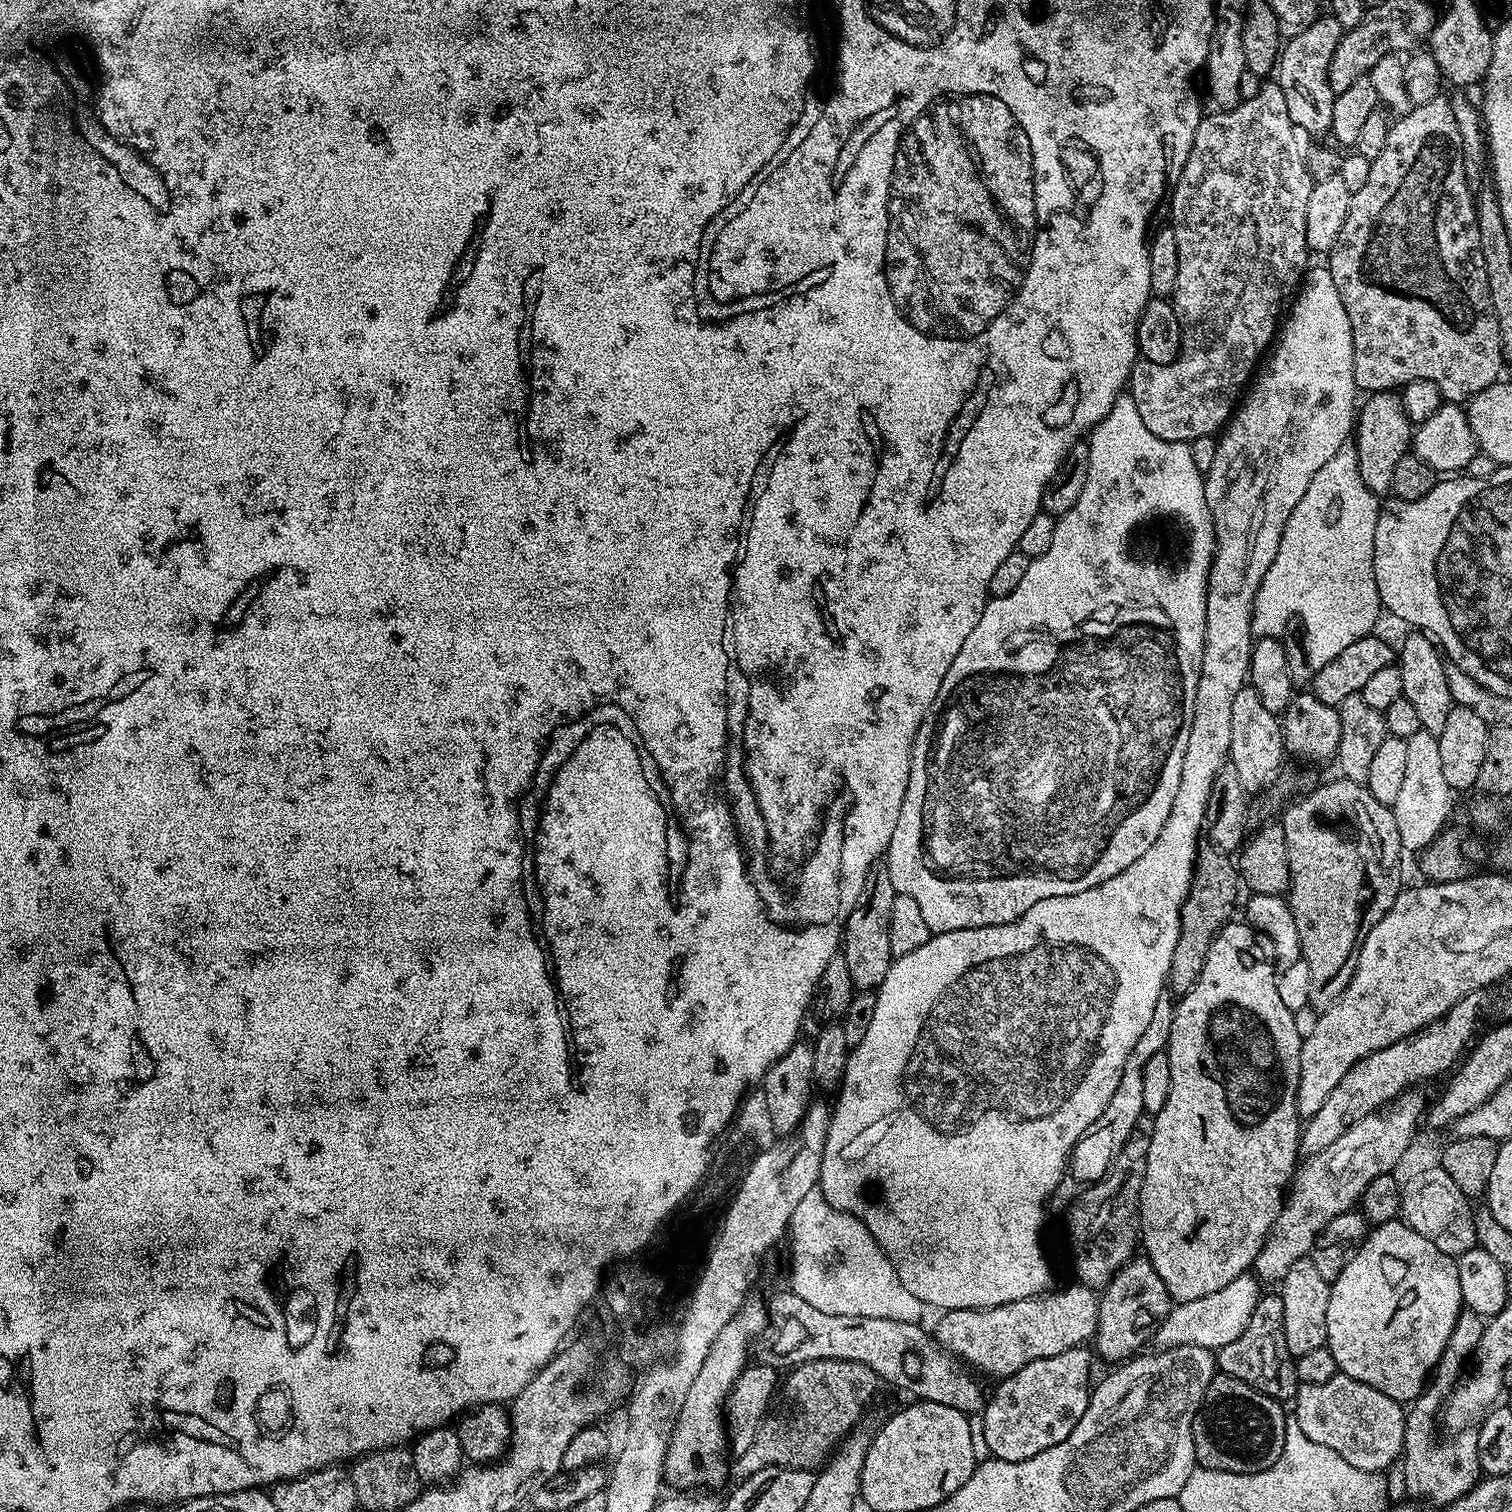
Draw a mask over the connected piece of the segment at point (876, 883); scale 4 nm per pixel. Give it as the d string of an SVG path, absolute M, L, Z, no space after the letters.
M878 862L868 872L868 881L844 923L842 933L842 954L850 969L852 987L856 992L870 992L879 989L893 962L890 950L890 910L894 910L897 895L894 882L890 882L888 865Z

